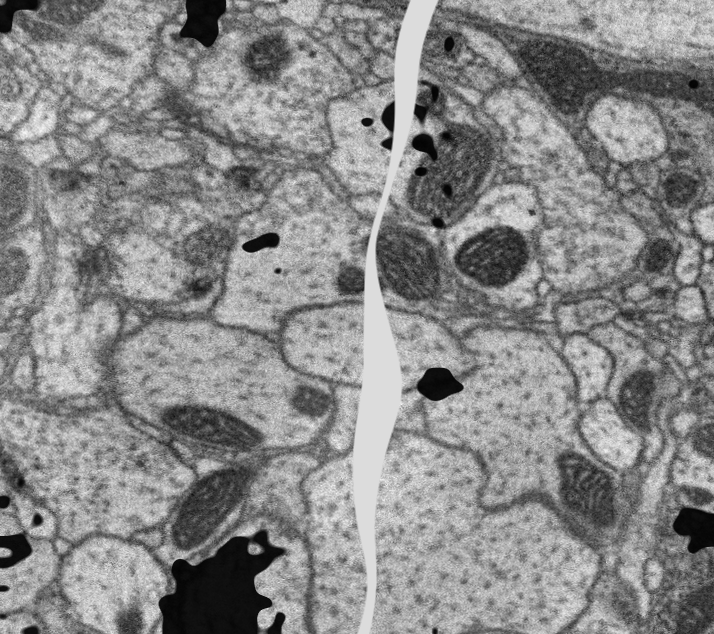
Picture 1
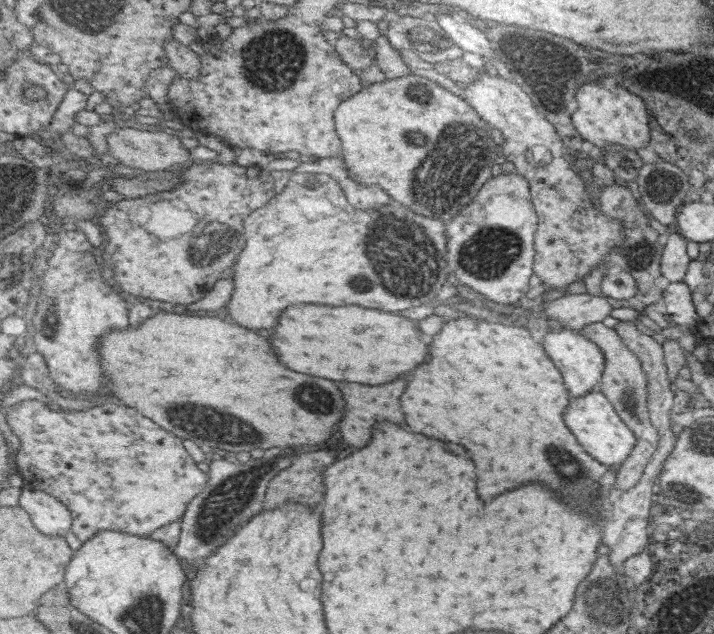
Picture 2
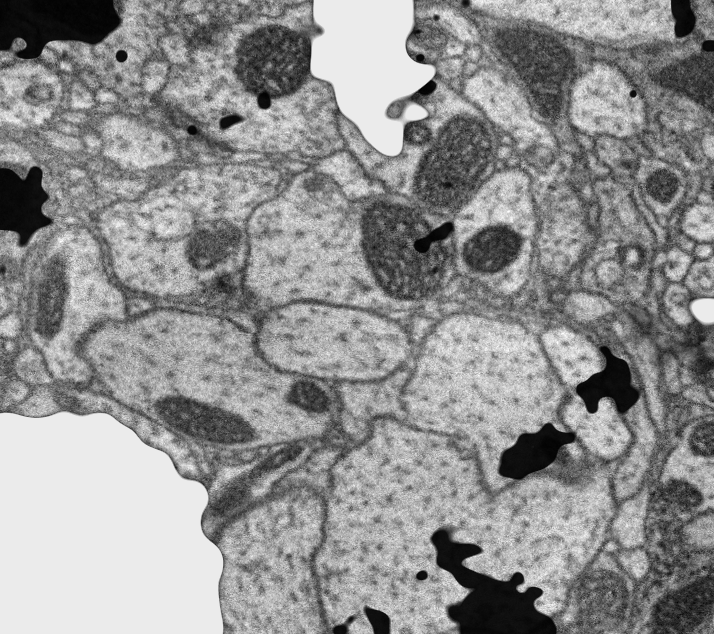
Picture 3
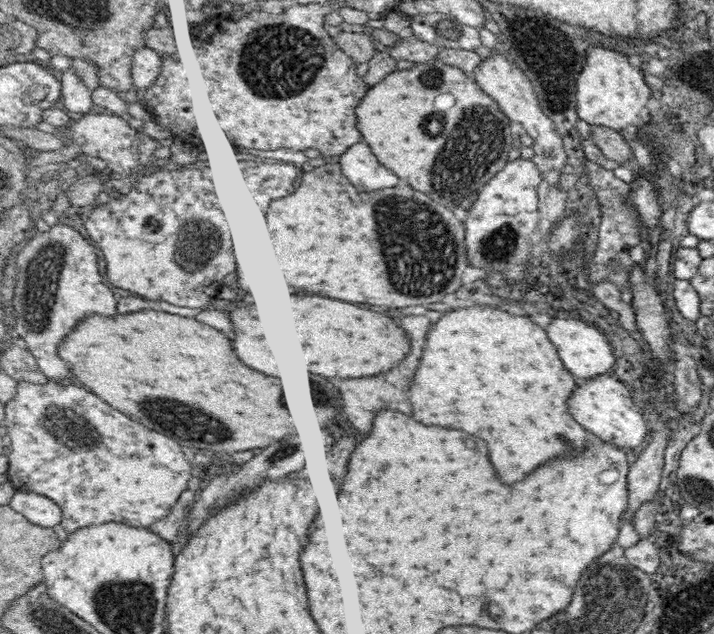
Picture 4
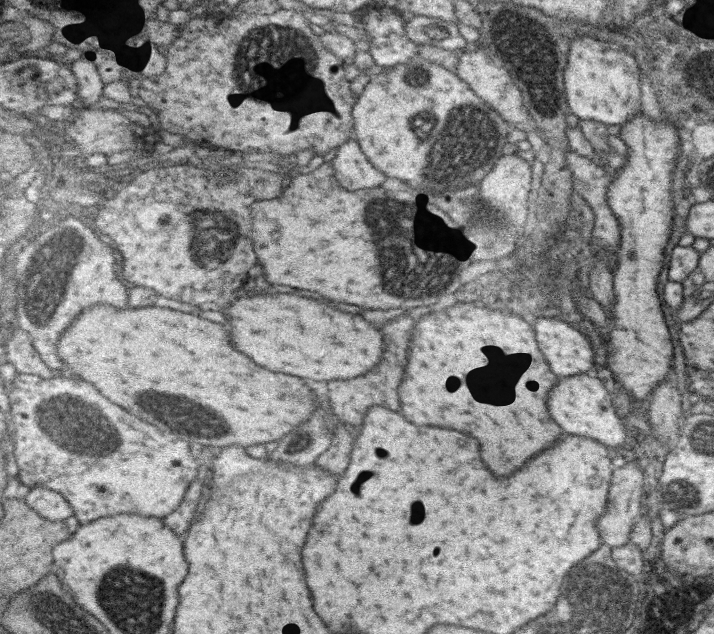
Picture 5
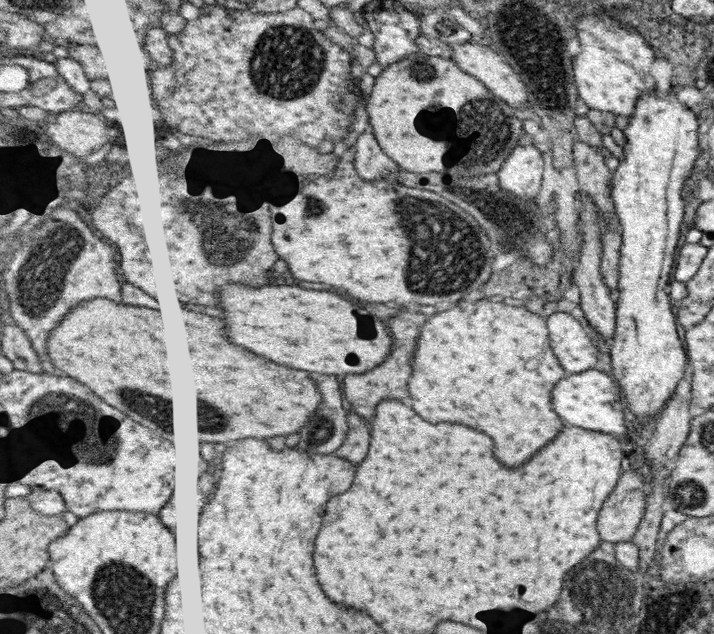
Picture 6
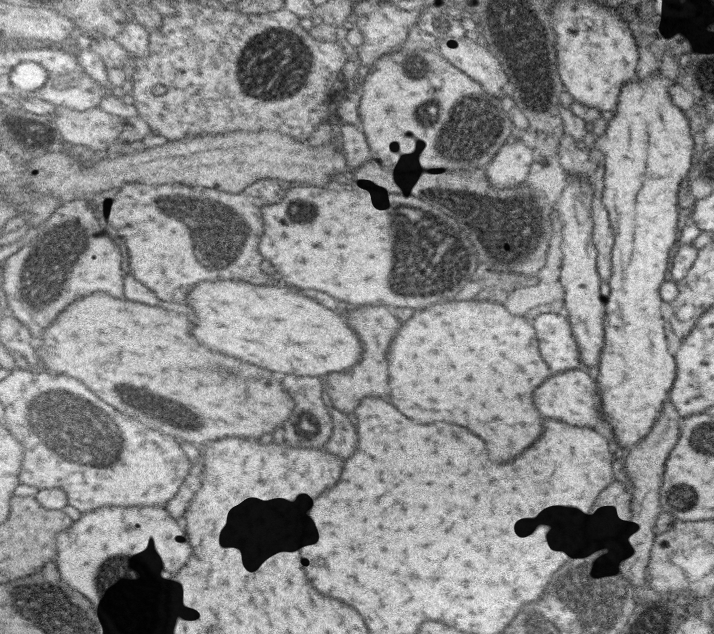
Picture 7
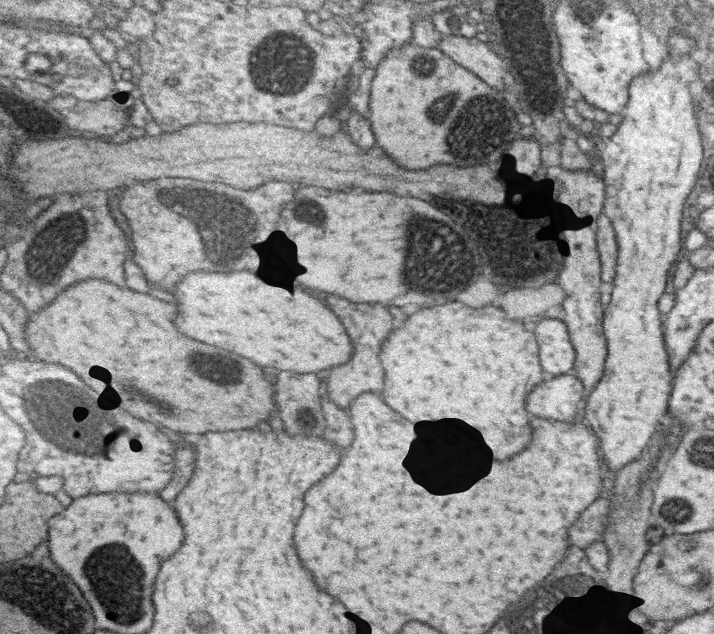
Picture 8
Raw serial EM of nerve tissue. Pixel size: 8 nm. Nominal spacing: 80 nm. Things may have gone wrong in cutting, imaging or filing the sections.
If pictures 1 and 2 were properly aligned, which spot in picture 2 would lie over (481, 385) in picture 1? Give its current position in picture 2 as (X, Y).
(459, 382)

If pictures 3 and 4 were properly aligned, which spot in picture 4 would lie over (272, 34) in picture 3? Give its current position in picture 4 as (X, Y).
(277, 33)

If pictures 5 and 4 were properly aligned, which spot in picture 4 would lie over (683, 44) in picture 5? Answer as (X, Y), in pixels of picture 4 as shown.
(690, 42)

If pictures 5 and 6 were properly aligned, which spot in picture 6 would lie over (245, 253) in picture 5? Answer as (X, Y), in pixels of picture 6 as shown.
(261, 250)

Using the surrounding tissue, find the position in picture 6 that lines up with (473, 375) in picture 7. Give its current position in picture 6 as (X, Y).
(486, 373)

